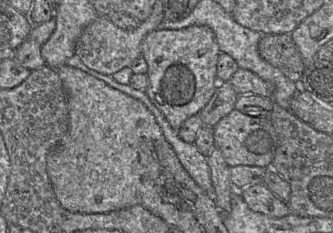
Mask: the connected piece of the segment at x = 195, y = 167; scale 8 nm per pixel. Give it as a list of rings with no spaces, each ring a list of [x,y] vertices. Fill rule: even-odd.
[[[76,54],[69,58],[66,61],[66,64],[68,66],[78,68],[89,75],[104,81],[112,88],[143,102],[148,110],[154,115],[166,140],[174,149],[184,169],[201,189],[211,194],[212,182],[207,158],[198,150],[194,143],[187,143],[180,138],[178,130],[171,127],[161,111],[151,102],[150,98],[146,94],[146,91],[141,91],[131,87],[130,85],[118,83],[112,78],[112,76],[90,69],[82,63]]]

